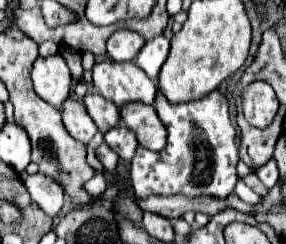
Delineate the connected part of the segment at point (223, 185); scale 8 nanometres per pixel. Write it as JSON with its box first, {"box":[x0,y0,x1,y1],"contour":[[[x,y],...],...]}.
{"box":[130,90,238,198],"contour":[[[218,90],[210,92],[200,100],[192,100],[186,104],[170,104],[160,92],[156,94],[156,112],[162,124],[168,130],[168,144],[160,152],[152,152],[138,146],[132,166],[130,166],[130,184],[138,198],[146,198],[152,194],[172,196],[218,196],[226,198],[234,192],[238,182],[236,162],[238,162],[238,146],[236,146],[236,128],[230,122],[228,98]]]}

